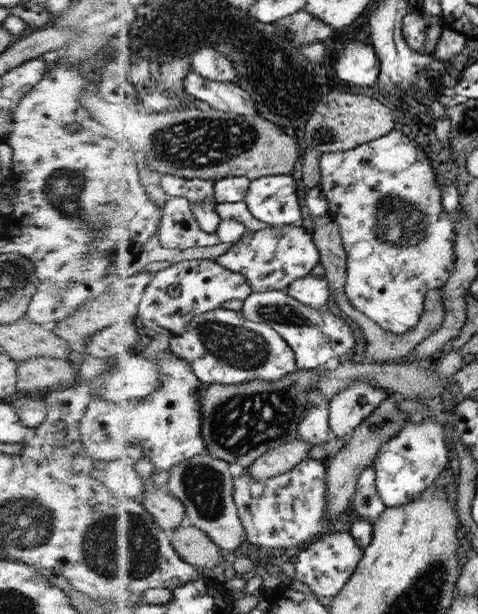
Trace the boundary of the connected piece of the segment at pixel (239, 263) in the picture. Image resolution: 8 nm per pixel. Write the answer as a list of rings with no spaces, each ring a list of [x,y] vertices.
[[[292,224],[271,226],[260,231],[252,230],[216,260],[228,269],[246,275],[255,291],[264,293],[286,290],[297,279],[312,274],[314,268],[321,262],[321,250],[314,233],[304,226]]]

